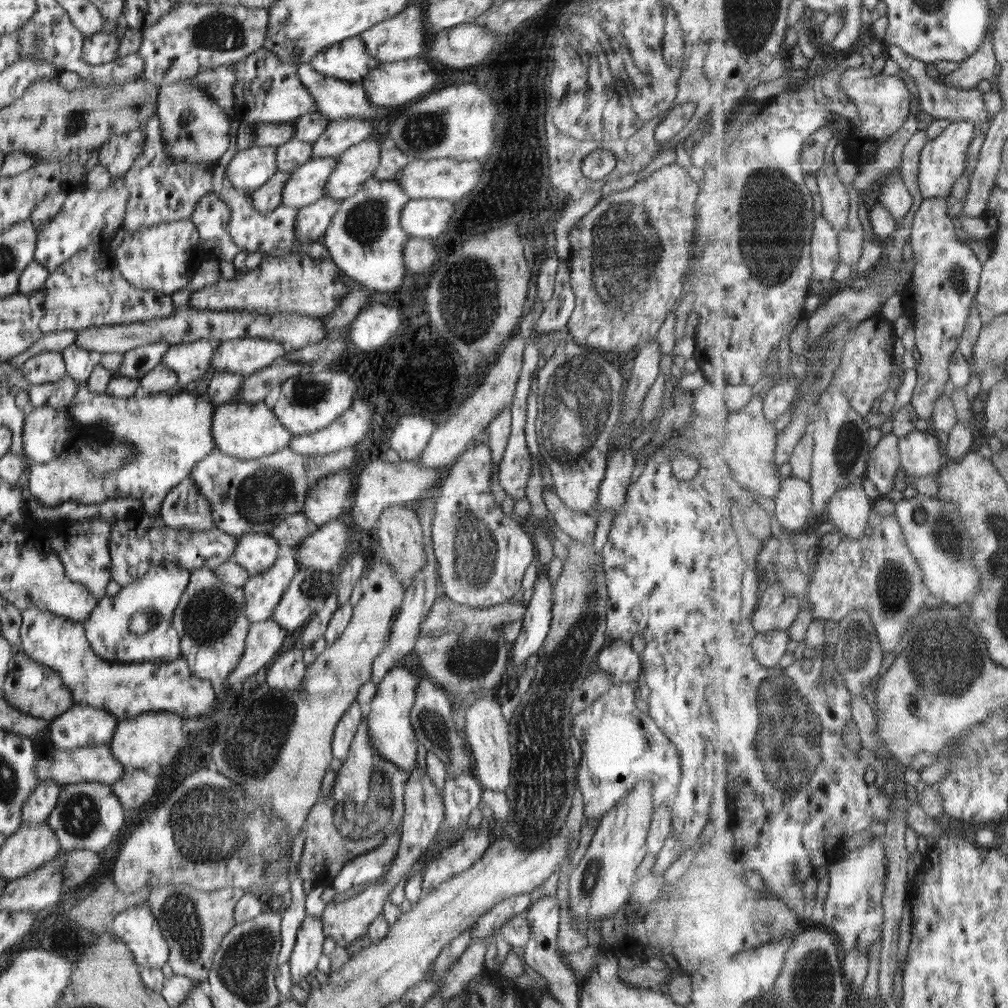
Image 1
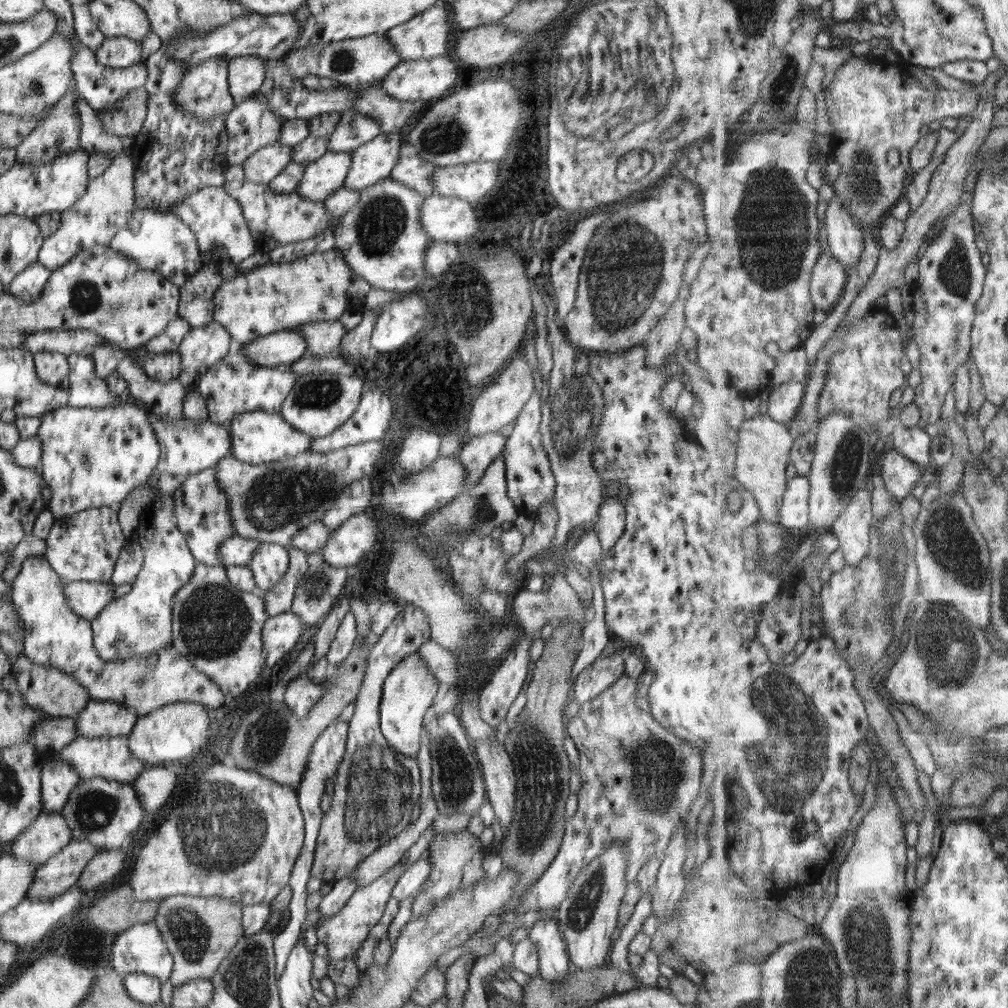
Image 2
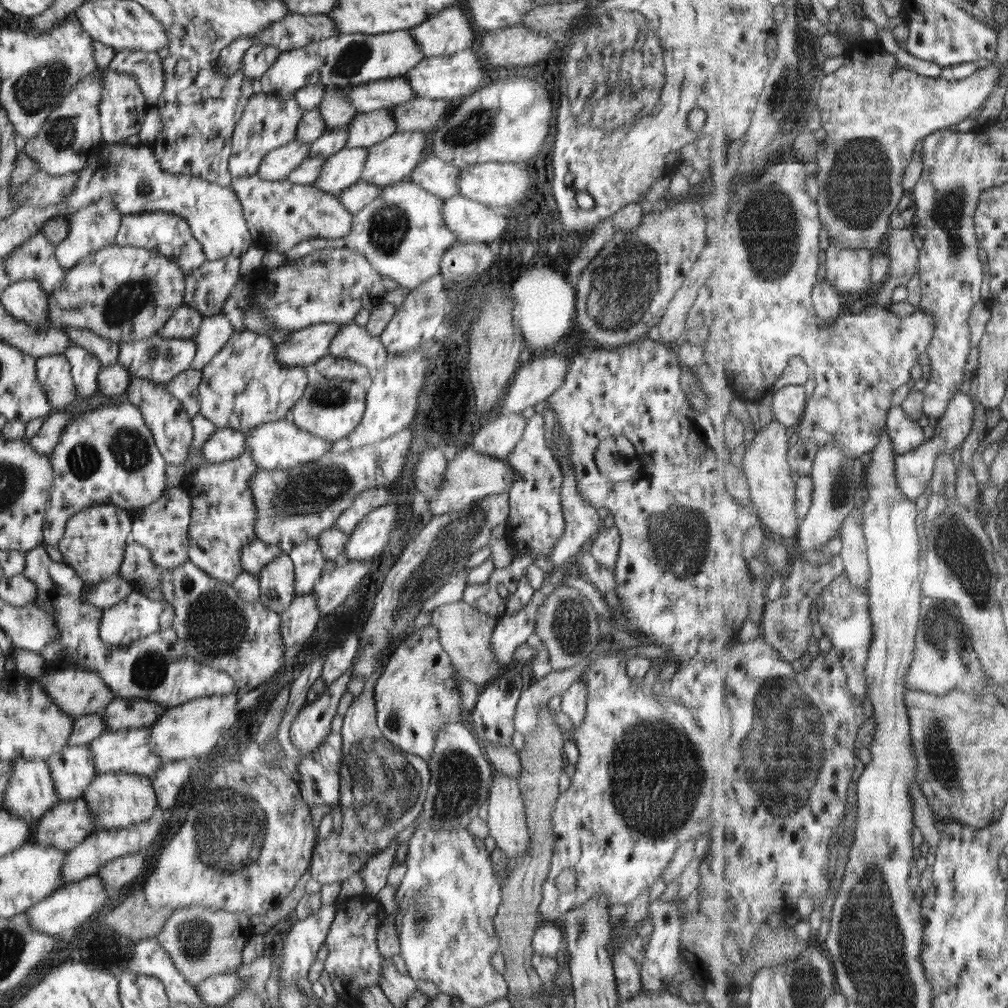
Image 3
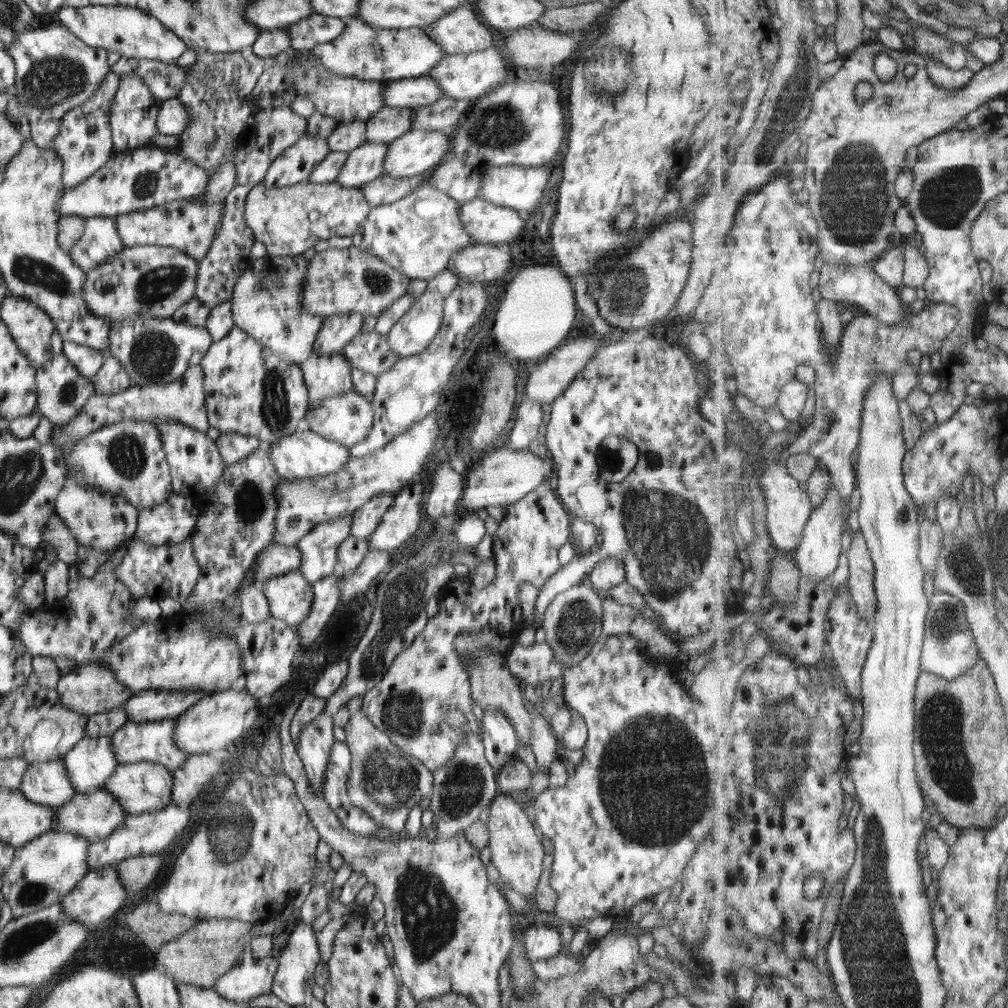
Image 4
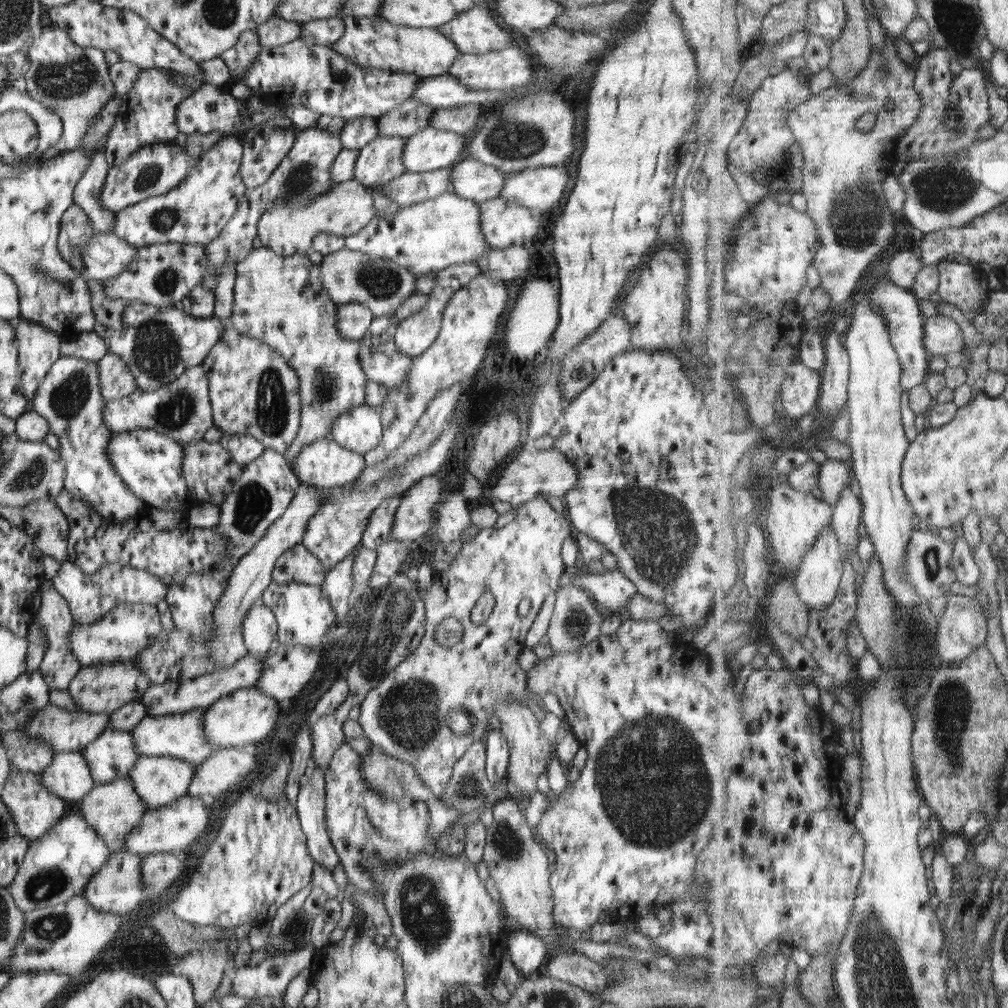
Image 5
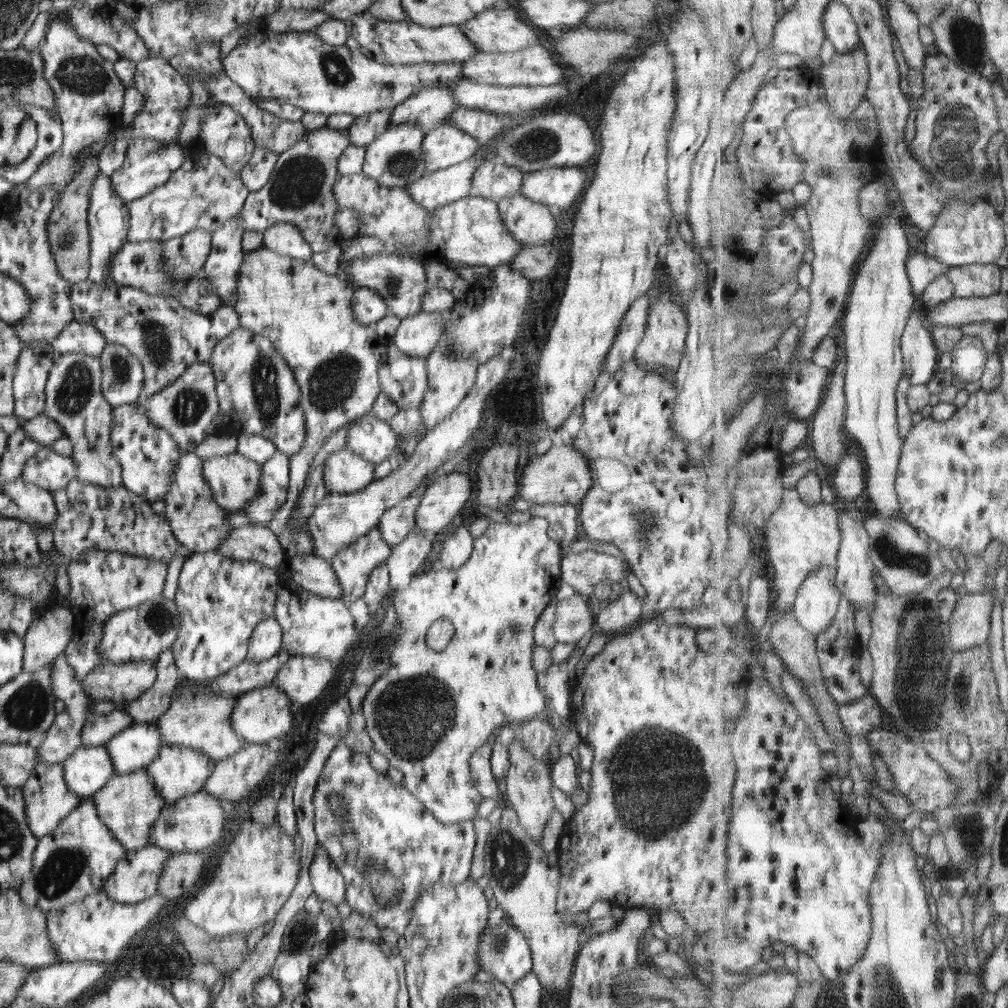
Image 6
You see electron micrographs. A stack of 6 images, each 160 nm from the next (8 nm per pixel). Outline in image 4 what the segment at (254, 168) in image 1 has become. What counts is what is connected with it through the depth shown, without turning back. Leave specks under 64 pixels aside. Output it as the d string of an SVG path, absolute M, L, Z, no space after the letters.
M302 136L271 162L262 183L282 187L308 182L312 171L330 151L327 139Z

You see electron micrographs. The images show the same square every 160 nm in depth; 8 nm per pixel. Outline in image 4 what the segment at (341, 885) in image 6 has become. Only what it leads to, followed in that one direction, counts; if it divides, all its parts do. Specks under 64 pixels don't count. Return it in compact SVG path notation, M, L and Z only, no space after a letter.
M326 710L314 718L308 727L302 730L298 739L297 754L304 764L310 787L316 795L322 796L324 773L328 767L330 750L334 745L333 717L326 715Z

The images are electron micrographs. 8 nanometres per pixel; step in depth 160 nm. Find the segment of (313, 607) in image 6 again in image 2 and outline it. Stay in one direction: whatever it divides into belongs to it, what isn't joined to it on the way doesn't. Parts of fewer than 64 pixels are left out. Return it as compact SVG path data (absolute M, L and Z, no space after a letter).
M261 542L248 568L253 572L257 592L269 592L285 575L290 564L289 548Z

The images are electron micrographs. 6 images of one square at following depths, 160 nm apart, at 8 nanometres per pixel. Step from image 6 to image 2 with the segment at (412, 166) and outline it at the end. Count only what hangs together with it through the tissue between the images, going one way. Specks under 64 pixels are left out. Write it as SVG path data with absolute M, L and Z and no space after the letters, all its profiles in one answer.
M327 151L305 165L305 173L295 192L305 199L324 201L344 184L351 169L352 153Z

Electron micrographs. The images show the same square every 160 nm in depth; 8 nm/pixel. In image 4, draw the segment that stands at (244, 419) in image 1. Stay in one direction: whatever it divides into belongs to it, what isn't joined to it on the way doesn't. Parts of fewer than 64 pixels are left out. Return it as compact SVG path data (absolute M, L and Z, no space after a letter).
M304 427L270 444L269 451L277 473L288 480L316 478L338 472L350 457L349 448L343 444L324 438Z

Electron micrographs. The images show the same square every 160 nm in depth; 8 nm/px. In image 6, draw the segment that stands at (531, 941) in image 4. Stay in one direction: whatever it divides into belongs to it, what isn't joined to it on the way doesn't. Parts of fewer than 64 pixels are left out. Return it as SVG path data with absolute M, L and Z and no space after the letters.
M507 918L493 928L490 925L485 926L477 944L477 960L481 970L490 972L508 987L530 974L533 967L532 951L528 943Z

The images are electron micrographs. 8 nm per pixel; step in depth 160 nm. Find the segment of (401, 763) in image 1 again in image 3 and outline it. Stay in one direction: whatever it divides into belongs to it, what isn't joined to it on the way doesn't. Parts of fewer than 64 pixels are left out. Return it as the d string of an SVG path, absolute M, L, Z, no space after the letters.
M432 624L428 628L414 629L411 635L400 645L390 658L383 673L376 679L374 700L376 703L377 726L383 736L394 747L410 756L429 760L434 751L436 736L440 730L450 723L462 723L462 706L460 693L454 678L450 655L443 649L438 632Z

